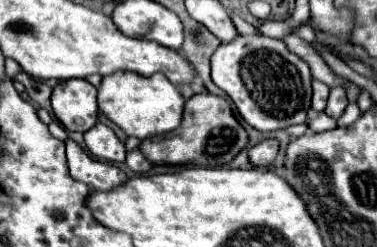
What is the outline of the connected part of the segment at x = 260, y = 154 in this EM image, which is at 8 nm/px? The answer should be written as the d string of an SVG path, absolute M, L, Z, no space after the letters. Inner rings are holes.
M264 139L264 141L260 141L256 147L252 147L252 149L248 151L248 155L250 155L250 161L252 161L254 165L266 167L266 165L270 165L270 163L276 159L278 149L280 149L278 139Z

